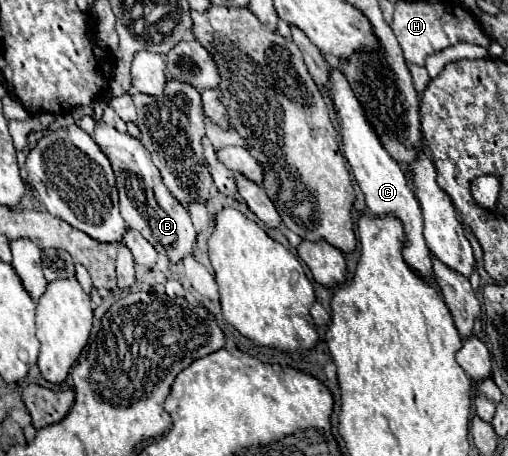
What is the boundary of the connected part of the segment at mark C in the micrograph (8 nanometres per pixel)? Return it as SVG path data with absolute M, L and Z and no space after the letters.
M330 67L328 75L330 75L330 99L336 107L338 117L340 117L340 135L342 135L342 145L344 145L344 157L352 167L352 173L356 177L358 187L366 195L368 209L374 215L394 213L402 219L404 231L406 231L406 241L408 241L408 245L404 247L404 259L418 275L430 277L432 275L430 249L426 247L426 241L422 237L422 211L418 207L418 201L414 199L414 191L410 187L410 181L406 179L402 167L384 149L382 141L378 139L374 127L370 125L370 121L364 113L362 103L356 99L354 91L350 89L346 75L336 67Z

